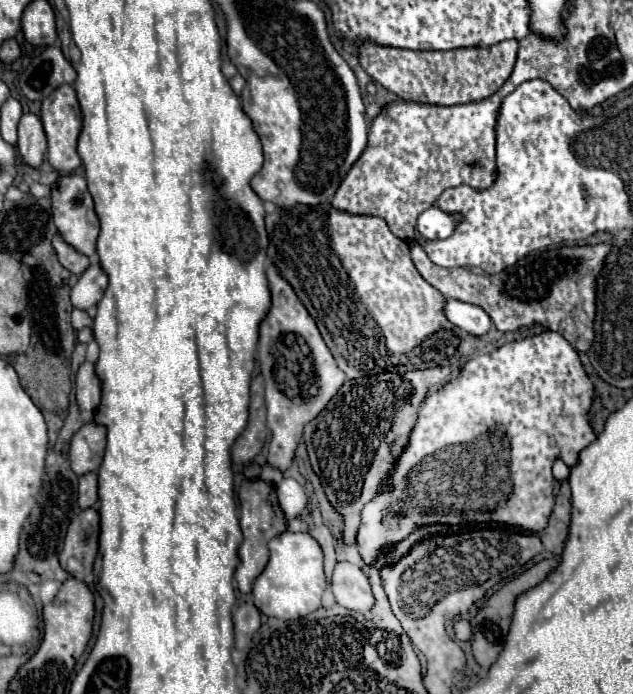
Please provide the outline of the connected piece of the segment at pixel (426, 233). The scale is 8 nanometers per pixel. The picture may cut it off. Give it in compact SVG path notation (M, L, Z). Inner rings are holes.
M438 207L426 209L418 217L416 229L424 239L446 239L456 227L456 217L440 211Z

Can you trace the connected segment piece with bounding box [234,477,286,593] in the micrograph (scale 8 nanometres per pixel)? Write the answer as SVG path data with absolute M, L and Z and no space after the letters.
M258 477L242 481L238 499L240 499L240 527L242 527L242 533L244 533L244 541L238 547L240 565L236 567L234 577L236 577L238 589L242 593L250 593L252 581L262 573L262 569L268 563L268 547L266 547L266 543L272 537L276 537L276 535L286 531L286 517L284 517L284 513L282 513L282 509L278 505L278 497L276 497L274 485L258 479Z

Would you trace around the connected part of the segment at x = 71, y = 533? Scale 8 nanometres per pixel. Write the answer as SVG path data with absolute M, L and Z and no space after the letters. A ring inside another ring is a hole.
M96 509L82 511L68 527L64 539L64 551L60 553L60 565L72 577L82 581L92 577L92 563L98 551L100 517Z

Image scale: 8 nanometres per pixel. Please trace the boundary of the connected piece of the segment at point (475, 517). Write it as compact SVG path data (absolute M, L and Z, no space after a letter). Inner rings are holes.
M554 331L504 343L492 353L470 359L458 377L424 399L418 413L418 425L390 477L392 489L380 491L374 501L364 507L358 533L358 551L364 563L370 563L386 543L404 539L418 525L496 521L528 531L542 531L554 507L554 477L550 469L554 459L562 457L568 467L574 465L578 453L596 437L586 419L592 397L594 385L588 379L578 353Z

